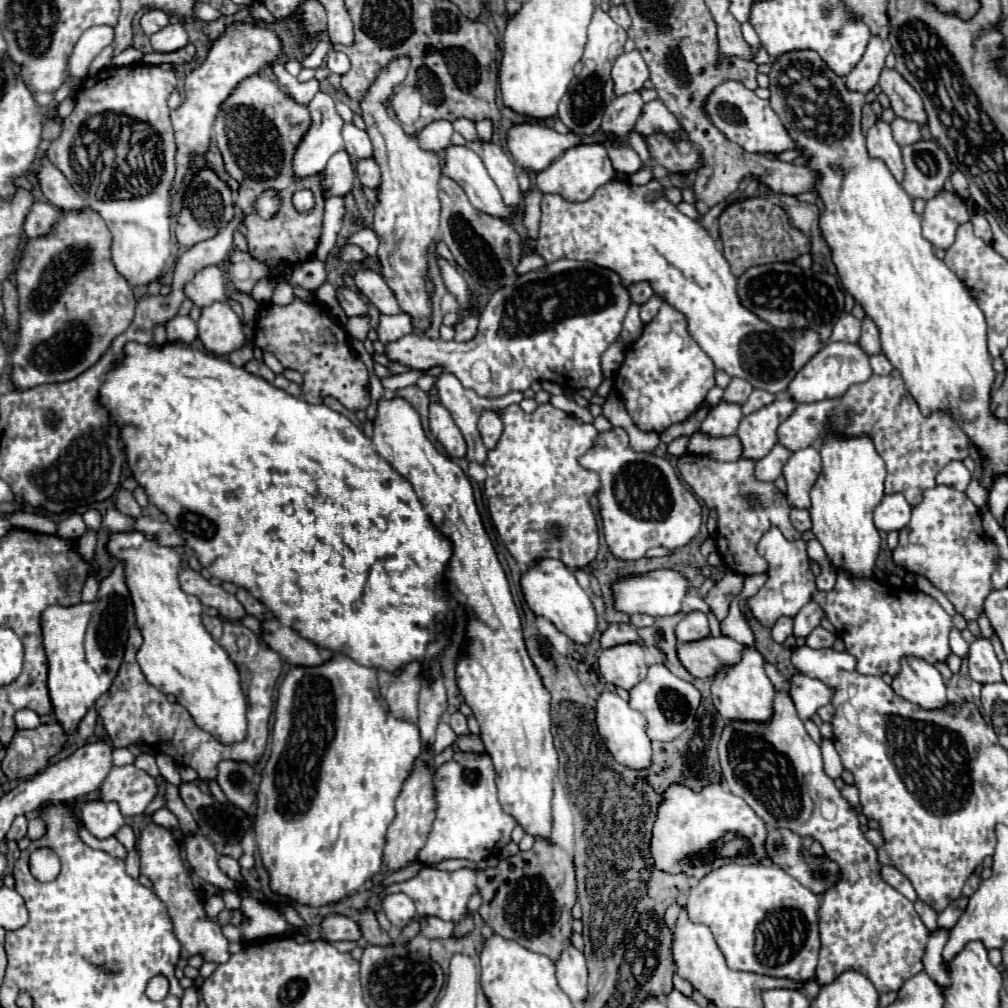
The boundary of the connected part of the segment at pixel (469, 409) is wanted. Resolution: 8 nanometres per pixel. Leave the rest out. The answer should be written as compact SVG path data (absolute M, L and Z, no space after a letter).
M447 371L437 377L435 387L437 387L439 403L441 403L445 409L449 409L449 413L453 415L457 427L461 429L461 433L463 433L463 437L465 437L465 441L467 441L467 459L473 459L473 461L477 461L477 463L483 463L483 461L487 459L487 447L483 445L481 435L479 435L479 429L477 429L479 415L481 415L485 409L497 409L499 405L513 405L513 403L519 403L519 401L523 399L523 393L513 391L513 393L509 393L509 395L505 395L505 397L499 397L499 399L483 399L483 397L479 397L477 393L473 393L471 389L465 389L465 387L457 381L457 377L453 377L453 375L447 373Z

